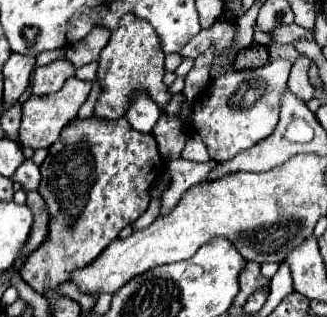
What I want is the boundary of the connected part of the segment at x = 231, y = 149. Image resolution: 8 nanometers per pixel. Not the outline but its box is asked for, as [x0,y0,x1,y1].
[192,61,290,161]

